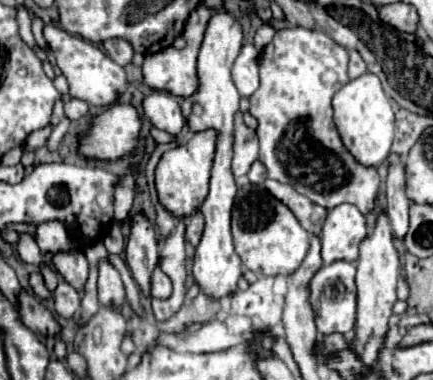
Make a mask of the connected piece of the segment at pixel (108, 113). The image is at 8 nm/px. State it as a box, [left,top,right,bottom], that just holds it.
[79,104,141,160]

